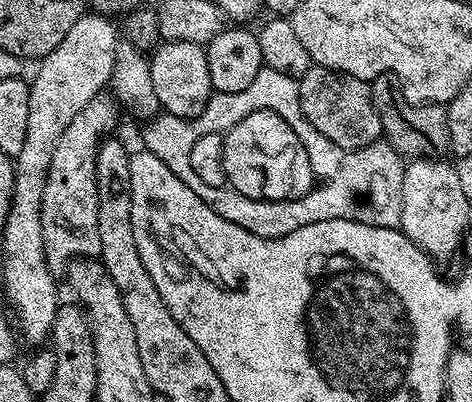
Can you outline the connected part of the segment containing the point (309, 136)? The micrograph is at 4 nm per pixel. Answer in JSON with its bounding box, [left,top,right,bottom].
[144,67,405,237]

